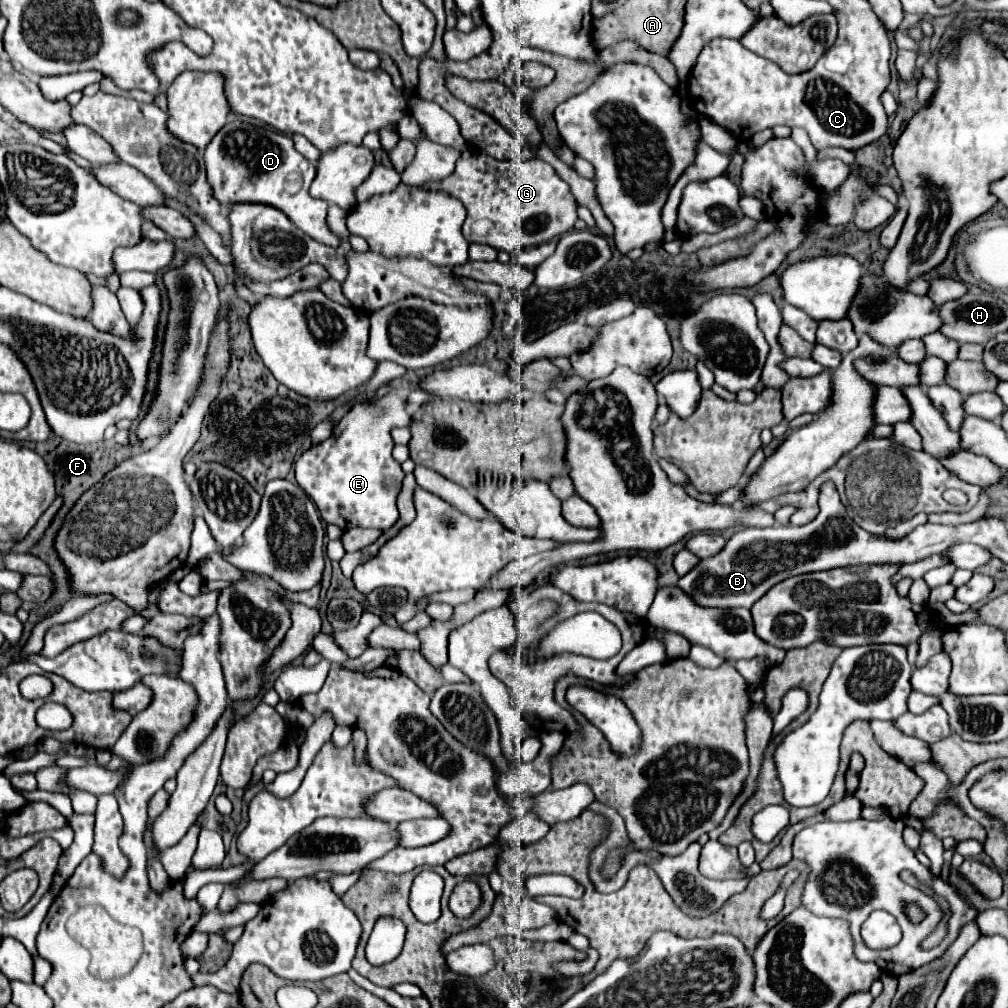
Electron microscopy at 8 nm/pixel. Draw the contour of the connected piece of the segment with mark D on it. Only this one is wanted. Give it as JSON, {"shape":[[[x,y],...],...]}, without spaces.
{"shape":[[[238,118],[228,122],[210,140],[204,160],[214,196],[224,206],[230,206],[234,202],[270,204],[280,208],[302,232],[306,232],[314,240],[334,248],[340,244],[340,240],[330,232],[326,224],[328,202],[320,202],[318,198],[312,198],[308,194],[308,188],[316,176],[316,166],[312,166],[304,156],[296,152],[290,136]]]}

